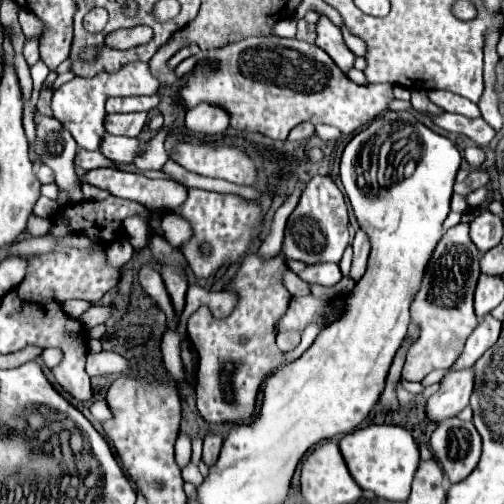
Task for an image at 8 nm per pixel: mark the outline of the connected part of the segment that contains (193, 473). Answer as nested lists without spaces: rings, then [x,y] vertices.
[[[188,464],[184,470],[182,470],[182,478],[186,480],[186,482],[190,482],[190,484],[194,484],[194,486],[198,486],[198,484],[202,484],[202,474],[200,474],[200,470],[198,470],[198,466],[194,466],[194,464]]]

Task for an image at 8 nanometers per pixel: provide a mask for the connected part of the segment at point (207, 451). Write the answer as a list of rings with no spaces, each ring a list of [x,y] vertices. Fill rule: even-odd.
[[[208,434],[208,436],[204,438],[204,454],[202,454],[202,462],[204,462],[208,468],[218,460],[220,448],[222,448],[222,438],[220,438],[220,434]]]

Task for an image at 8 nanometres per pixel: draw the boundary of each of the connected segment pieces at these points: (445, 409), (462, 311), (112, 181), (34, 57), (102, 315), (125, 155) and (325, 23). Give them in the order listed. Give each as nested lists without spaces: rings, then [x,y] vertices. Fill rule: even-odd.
[[[472,368],[448,374],[440,382],[440,390],[428,398],[426,418],[434,424],[438,424],[446,418],[454,418],[458,412],[462,412],[468,406],[472,386],[474,386]]]
[[[458,224],[450,230],[446,230],[444,238],[438,242],[438,246],[436,246],[436,250],[430,258],[422,286],[420,286],[420,290],[418,290],[414,302],[412,302],[412,322],[420,326],[420,340],[408,350],[406,364],[404,364],[404,370],[402,370],[402,376],[406,380],[422,382],[422,378],[426,374],[430,374],[432,370],[438,370],[438,368],[450,368],[456,362],[456,358],[460,356],[460,352],[462,352],[462,348],[468,340],[468,334],[478,324],[476,314],[474,314],[474,304],[472,304],[474,286],[478,282],[478,276],[480,276],[478,260],[480,260],[480,252],[468,236],[468,224]]]
[[[98,168],[98,170],[90,170],[84,176],[78,176],[78,184],[90,184],[96,188],[102,188],[106,192],[110,192],[112,196],[124,198],[124,200],[134,200],[140,202],[142,206],[146,206],[148,210],[156,210],[156,212],[166,212],[172,208],[178,208],[184,200],[186,200],[186,186],[174,182],[174,180],[152,180],[146,178],[142,174],[134,174],[134,172],[122,172],[116,168]]]
[[[26,40],[24,58],[26,58],[28,66],[34,66],[38,62],[38,40]]]
[[[94,304],[86,314],[80,316],[80,322],[84,324],[86,330],[88,330],[88,328],[94,328],[94,326],[102,324],[102,322],[110,316],[110,312],[112,312],[110,306],[98,306],[98,304]]]
[[[106,134],[106,138],[102,138],[102,146],[98,150],[106,154],[106,158],[116,162],[132,162],[134,156],[142,152],[138,138],[112,136],[112,134]]]
[[[320,14],[318,22],[316,22],[316,44],[338,64],[340,70],[348,70],[354,64],[354,54],[348,50],[348,46],[344,44],[342,32],[326,18]]]

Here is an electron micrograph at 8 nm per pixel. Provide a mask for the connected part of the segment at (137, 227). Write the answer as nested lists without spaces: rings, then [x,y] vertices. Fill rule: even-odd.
[[[128,218],[124,222],[124,236],[128,238],[128,242],[136,248],[146,248],[148,240],[150,240],[150,232],[148,232],[148,224],[142,218]]]

